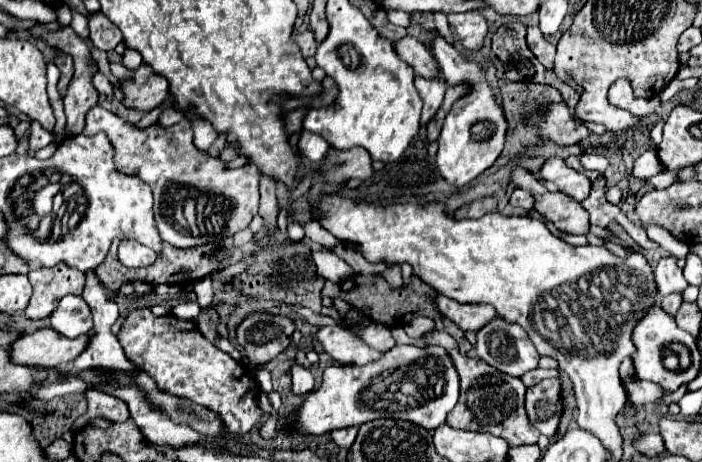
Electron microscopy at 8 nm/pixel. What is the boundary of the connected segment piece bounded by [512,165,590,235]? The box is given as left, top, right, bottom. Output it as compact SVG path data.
M516 165L512 169L512 183L516 187L526 189L534 199L534 209L544 215L548 221L554 223L556 229L576 233L576 235L586 235L588 233L588 213L582 209L578 201L564 193L550 193L542 181L534 177L532 171Z

